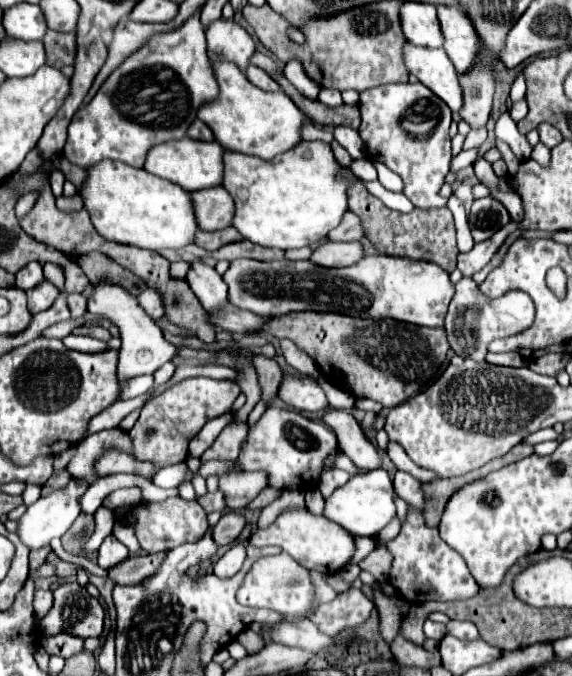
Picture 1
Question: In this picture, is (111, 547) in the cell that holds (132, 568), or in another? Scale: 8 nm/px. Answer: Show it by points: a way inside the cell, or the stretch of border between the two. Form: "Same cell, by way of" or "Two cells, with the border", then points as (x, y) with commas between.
Two cells, with the border (109, 571), (111, 569), (114, 569), (115, 567), (118, 567), (119, 565), (122, 565), (131, 555)

